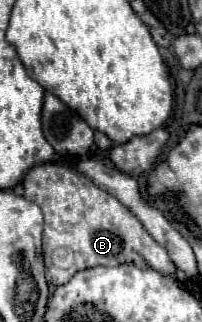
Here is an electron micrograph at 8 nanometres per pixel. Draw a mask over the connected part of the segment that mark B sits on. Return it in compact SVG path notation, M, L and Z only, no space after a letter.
M64 162L34 166L24 176L24 198L36 202L44 214L42 250L50 286L66 284L84 268L118 266L124 262L174 274L176 266L168 258L168 252L140 226L136 216L76 168Z

